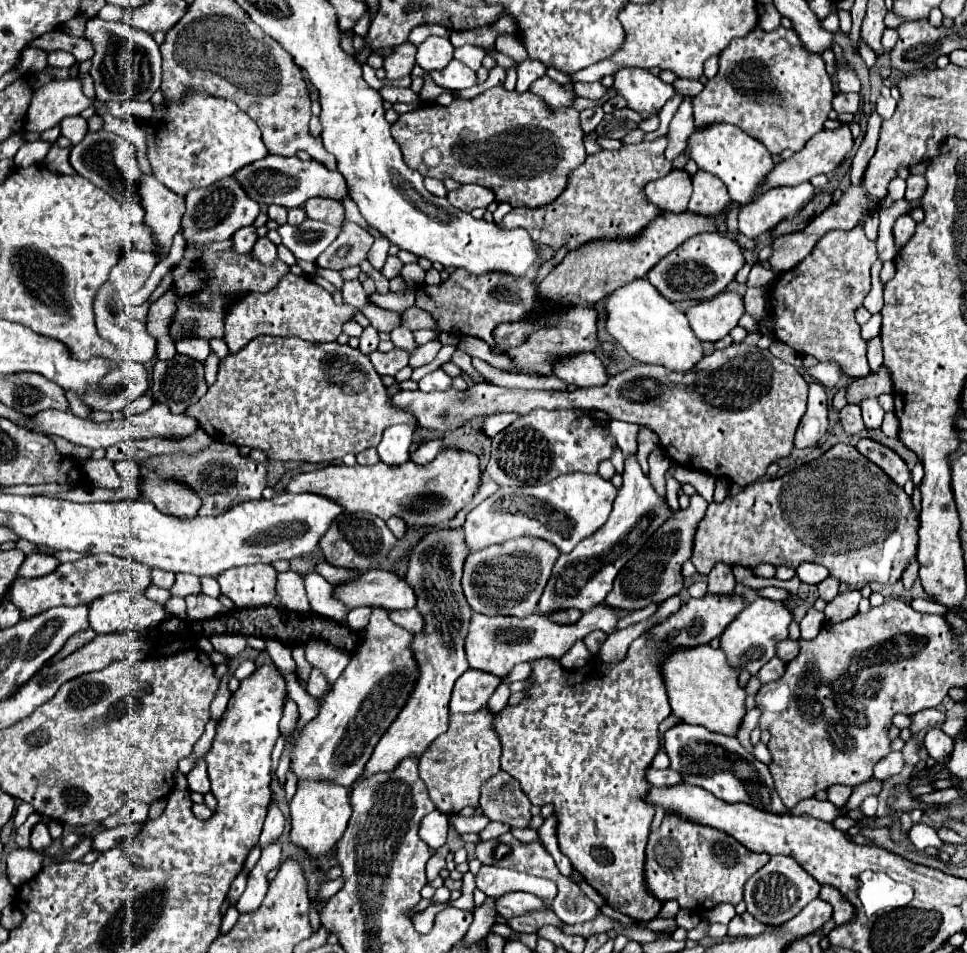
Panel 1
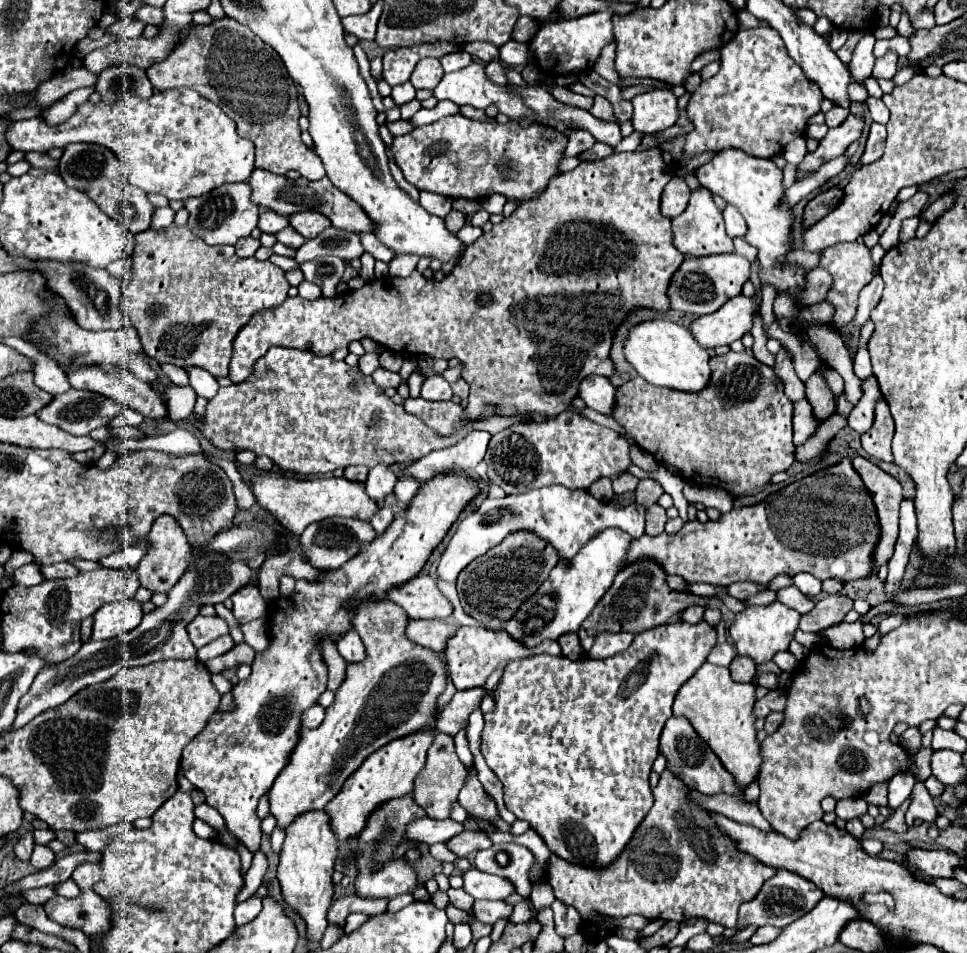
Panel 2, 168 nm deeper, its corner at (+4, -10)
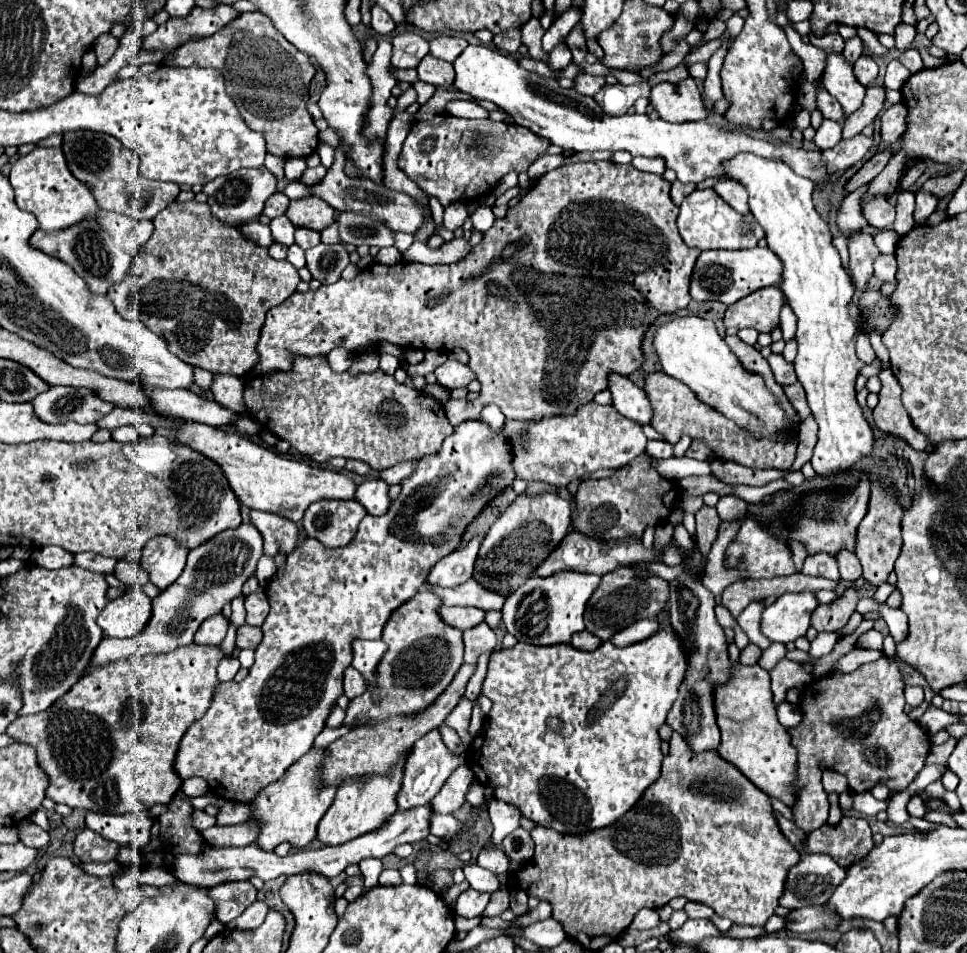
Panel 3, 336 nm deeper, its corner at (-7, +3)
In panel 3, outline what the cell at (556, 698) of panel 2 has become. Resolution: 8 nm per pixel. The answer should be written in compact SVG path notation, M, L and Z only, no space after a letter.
M661 627L651 639L645 639L643 643L635 643L629 647L617 647L611 641L601 643L595 651L579 651L571 645L551 645L551 647L539 647L539 645L527 645L517 643L511 649L493 651L487 667L487 675L483 681L483 695L493 701L491 711L485 715L485 725L479 731L479 735L473 739L469 751L467 751L467 765L475 773L475 779L487 787L493 787L493 797L501 799L513 807L519 809L519 813L531 821L535 821L541 827L551 827L559 833L579 835L589 829L599 829L607 823L615 823L619 815L625 815L639 795L659 777L659 767L663 761L661 753L661 737L657 729L667 719L667 709L671 709L671 703L675 701L675 695L679 693L679 683L683 681L683 671L687 669L687 663L683 663L683 651L679 651L679 639L675 639L675 633L671 627Z

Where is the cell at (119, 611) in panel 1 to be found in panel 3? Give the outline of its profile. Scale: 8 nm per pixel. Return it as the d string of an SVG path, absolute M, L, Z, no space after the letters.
M127 591L105 605L97 625L105 637L137 637L151 619L151 599L139 591Z

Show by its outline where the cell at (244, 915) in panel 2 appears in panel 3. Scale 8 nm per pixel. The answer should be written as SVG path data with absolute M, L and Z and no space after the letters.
M255 901L255 903L251 903L237 919L229 921L225 927L227 927L227 929L239 929L239 931L257 929L257 927L263 923L267 911L269 911L269 907L267 907L263 901Z

